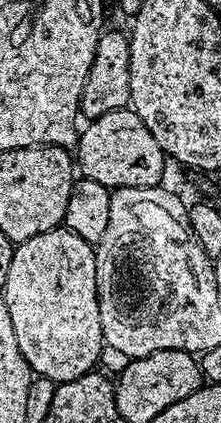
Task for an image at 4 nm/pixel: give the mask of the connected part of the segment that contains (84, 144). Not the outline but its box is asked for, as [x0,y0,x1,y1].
[75,108,167,188]

